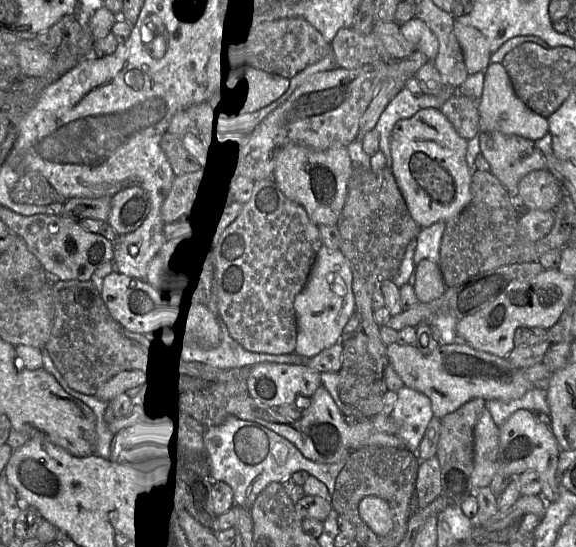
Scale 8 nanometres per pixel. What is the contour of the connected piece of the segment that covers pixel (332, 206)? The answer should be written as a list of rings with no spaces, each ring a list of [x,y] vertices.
[[[302,144],[287,145],[276,156],[273,174],[278,188],[290,200],[300,204],[310,220],[319,225],[337,225],[344,207],[353,164],[348,148],[333,144],[326,150],[315,150]]]

